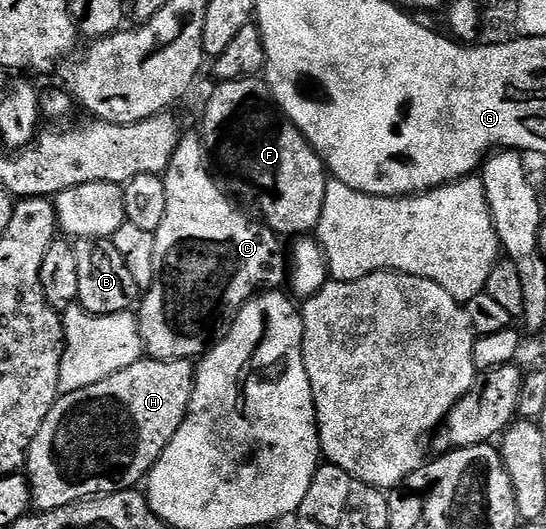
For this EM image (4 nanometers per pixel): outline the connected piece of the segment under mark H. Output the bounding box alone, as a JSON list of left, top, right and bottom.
[27,356,197,512]

